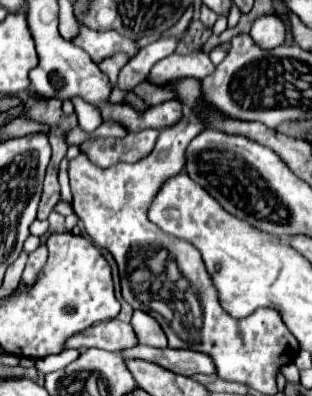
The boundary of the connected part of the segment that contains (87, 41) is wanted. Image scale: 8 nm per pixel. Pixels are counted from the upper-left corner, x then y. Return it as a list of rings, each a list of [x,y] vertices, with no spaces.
[[[80,25],[80,33],[72,39],[74,45],[82,47],[94,63],[100,63],[104,57],[110,57],[118,51],[126,51],[130,57],[138,53],[138,47],[132,39],[124,39],[116,31],[94,31]]]

